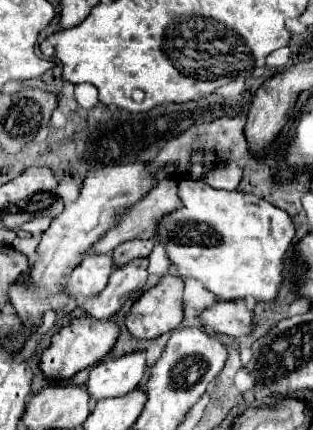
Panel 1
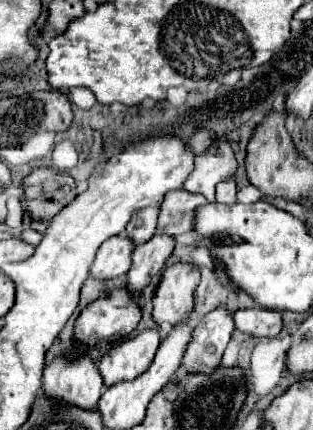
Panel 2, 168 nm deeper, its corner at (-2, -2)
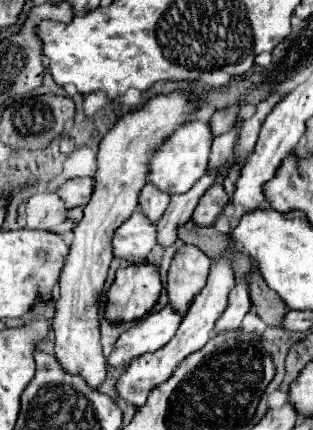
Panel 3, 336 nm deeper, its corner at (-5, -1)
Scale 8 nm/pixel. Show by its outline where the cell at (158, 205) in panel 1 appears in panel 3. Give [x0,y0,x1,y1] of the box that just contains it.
[192,185,228,227]

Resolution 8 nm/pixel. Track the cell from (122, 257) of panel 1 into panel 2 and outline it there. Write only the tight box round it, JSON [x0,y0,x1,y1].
[125,206,159,244]

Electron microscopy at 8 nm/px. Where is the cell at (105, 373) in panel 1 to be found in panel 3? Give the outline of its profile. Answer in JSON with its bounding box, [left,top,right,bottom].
[108,305,184,367]

